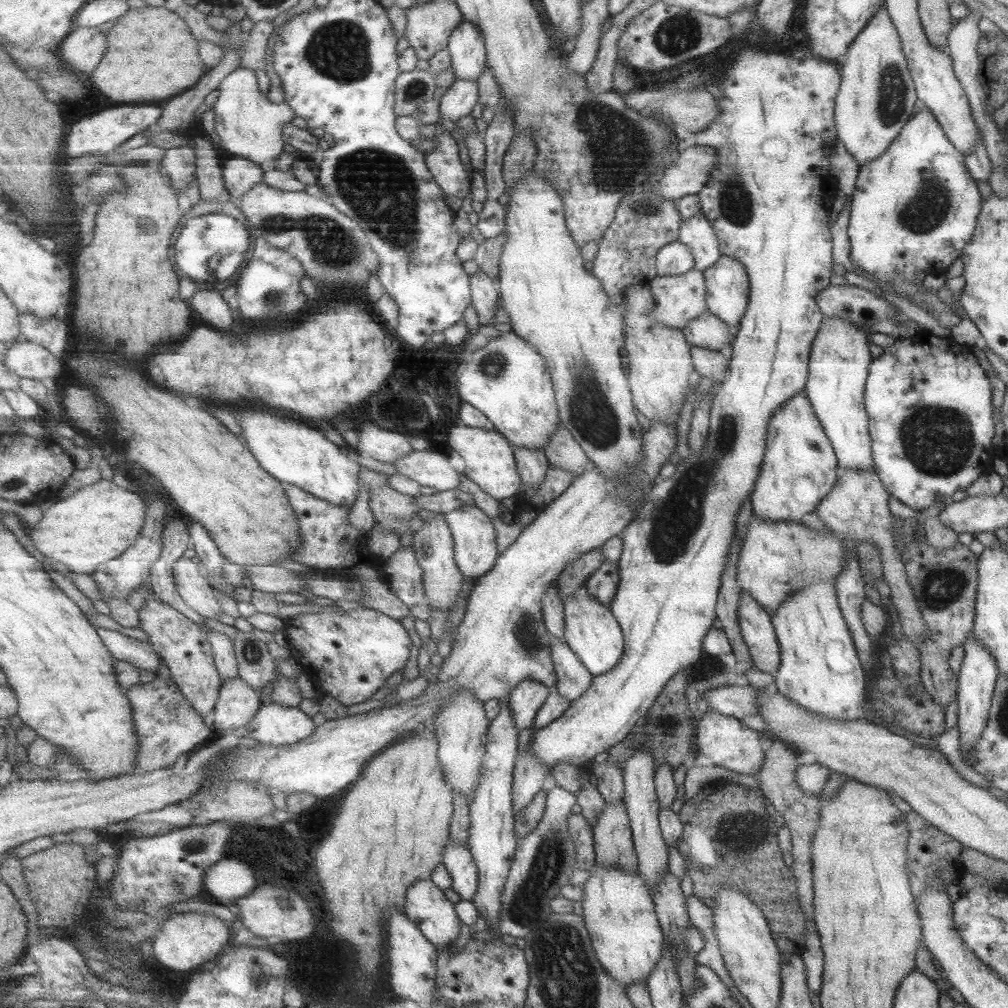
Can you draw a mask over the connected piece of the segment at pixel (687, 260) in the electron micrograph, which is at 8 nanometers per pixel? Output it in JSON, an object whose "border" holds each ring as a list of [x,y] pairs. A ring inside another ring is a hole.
{"border":[[[669,242],[656,255],[658,275],[684,274],[694,269],[695,258],[692,251],[683,242]]]}

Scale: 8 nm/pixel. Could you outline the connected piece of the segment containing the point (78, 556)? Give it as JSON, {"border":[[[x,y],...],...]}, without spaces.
{"border":[[[101,479],[97,483],[82,487],[66,499],[58,500],[48,512],[35,516],[30,537],[44,556],[64,563],[71,572],[92,575],[136,545],[145,530],[148,516],[149,506],[140,491],[130,492],[113,480]]]}

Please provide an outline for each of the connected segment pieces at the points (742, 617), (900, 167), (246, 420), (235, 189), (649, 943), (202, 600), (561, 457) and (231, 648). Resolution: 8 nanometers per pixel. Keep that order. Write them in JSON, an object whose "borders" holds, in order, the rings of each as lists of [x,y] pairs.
{"borders":[[[[741,594],[738,620],[753,664],[758,670],[775,675],[781,664],[781,648],[770,613],[760,607],[754,597]]],[[[924,107],[919,108],[910,118],[910,121],[901,128],[900,134],[898,134],[884,154],[881,154],[876,160],[869,162],[869,164],[862,164],[857,177],[856,191],[852,195],[852,202],[849,229],[847,230],[851,244],[850,258],[856,268],[860,268],[860,270],[874,276],[876,280],[884,280],[884,282],[891,282],[897,276],[903,276],[907,280],[920,279],[916,275],[918,270],[924,270],[927,274],[945,274],[949,266],[956,258],[961,256],[963,250],[970,244],[974,231],[978,226],[978,217],[983,205],[982,195],[978,191],[978,184],[972,179],[969,170],[966,168],[965,156],[955,149],[950,139],[944,134],[934,114]]],[[[240,410],[235,412],[243,428],[243,438],[257,454],[262,466],[276,478],[310,491],[336,506],[354,506],[363,489],[361,474],[363,466],[355,456],[346,454],[338,444],[334,444],[326,434],[308,424],[278,418],[264,410]]],[[[232,156],[224,166],[224,177],[229,194],[241,201],[250,190],[265,181],[261,164],[247,158]]],[[[597,866],[584,884],[586,898],[585,918],[598,962],[622,986],[646,980],[653,974],[665,948],[665,938],[655,911],[655,902],[649,887],[637,872],[628,872],[613,866]]],[[[181,559],[175,567],[179,590],[186,602],[206,618],[220,618],[225,610],[219,591],[213,588],[208,578],[202,575],[200,564],[190,559]]],[[[561,426],[546,450],[553,466],[573,472],[576,476],[587,476],[592,462],[586,449],[578,442],[571,430]]],[[[215,630],[210,632],[210,638],[217,654],[217,666],[224,682],[241,676],[235,639]]]]}

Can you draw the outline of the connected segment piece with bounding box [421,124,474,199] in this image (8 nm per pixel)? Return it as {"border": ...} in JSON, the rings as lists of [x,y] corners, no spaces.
{"border":[[[423,125],[422,133],[427,138],[437,140],[435,152],[427,154],[427,162],[438,183],[445,192],[461,199],[473,193],[473,180],[462,160],[462,148],[458,138],[450,131],[441,131],[434,125]]]}

